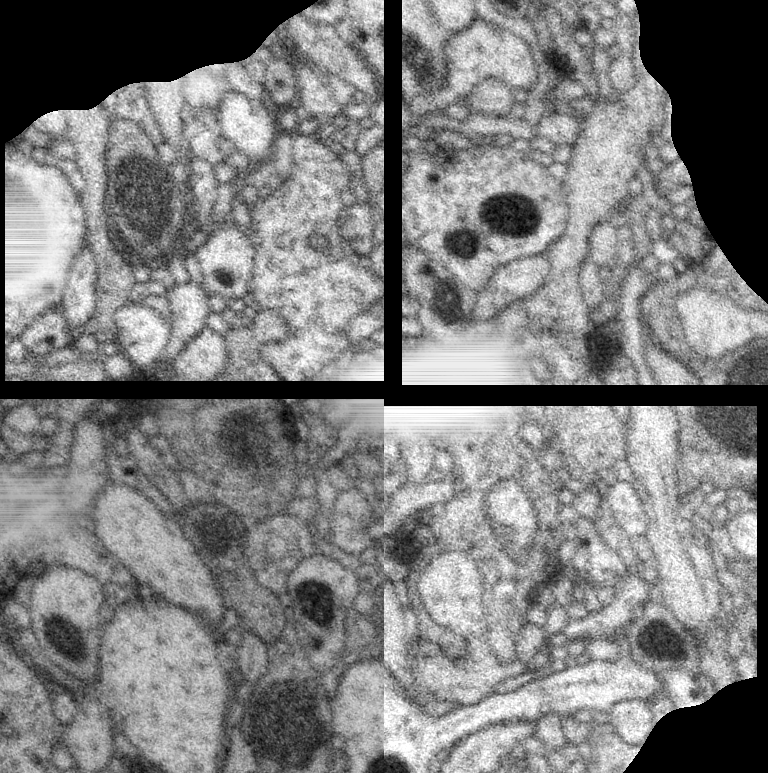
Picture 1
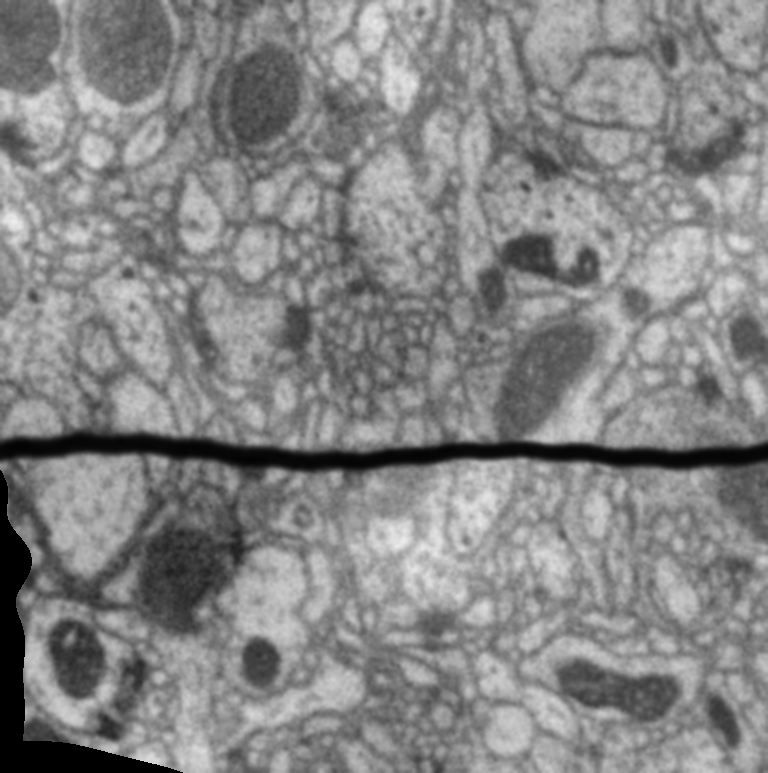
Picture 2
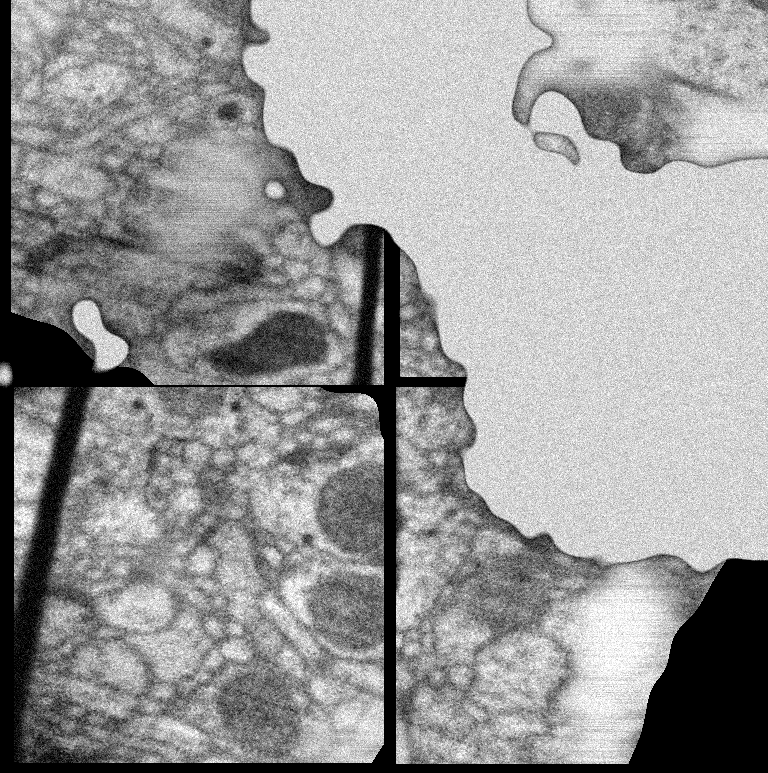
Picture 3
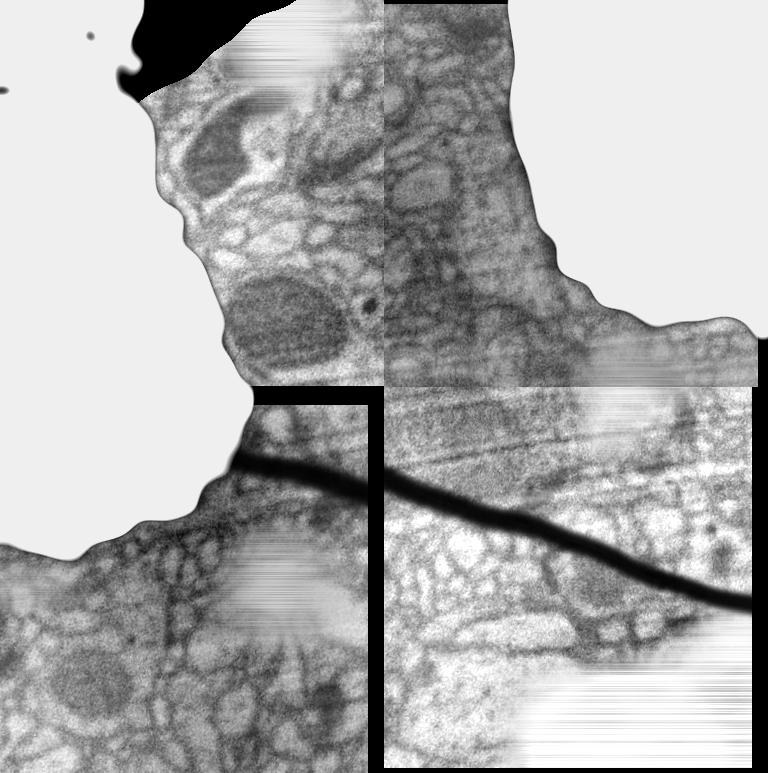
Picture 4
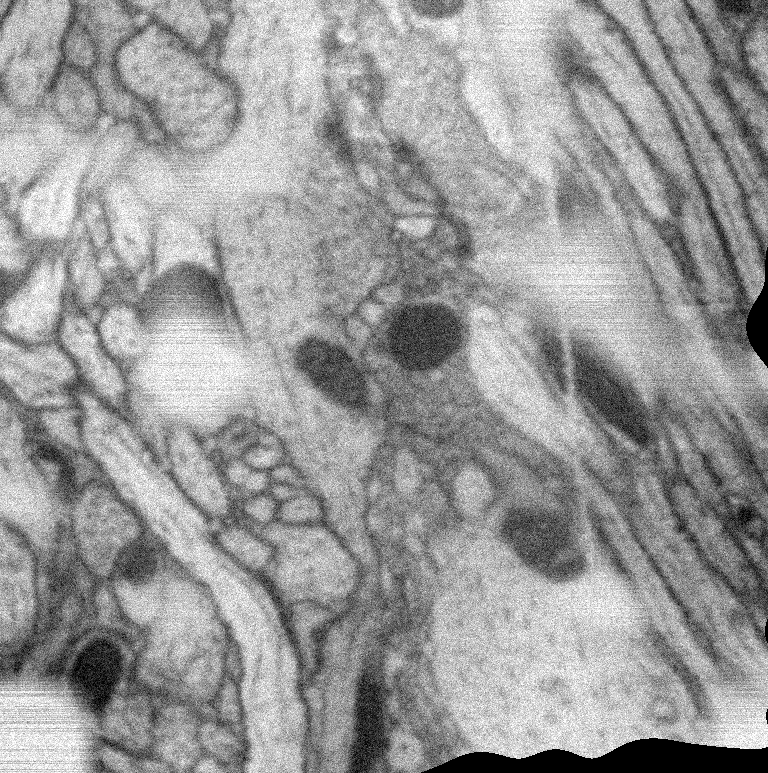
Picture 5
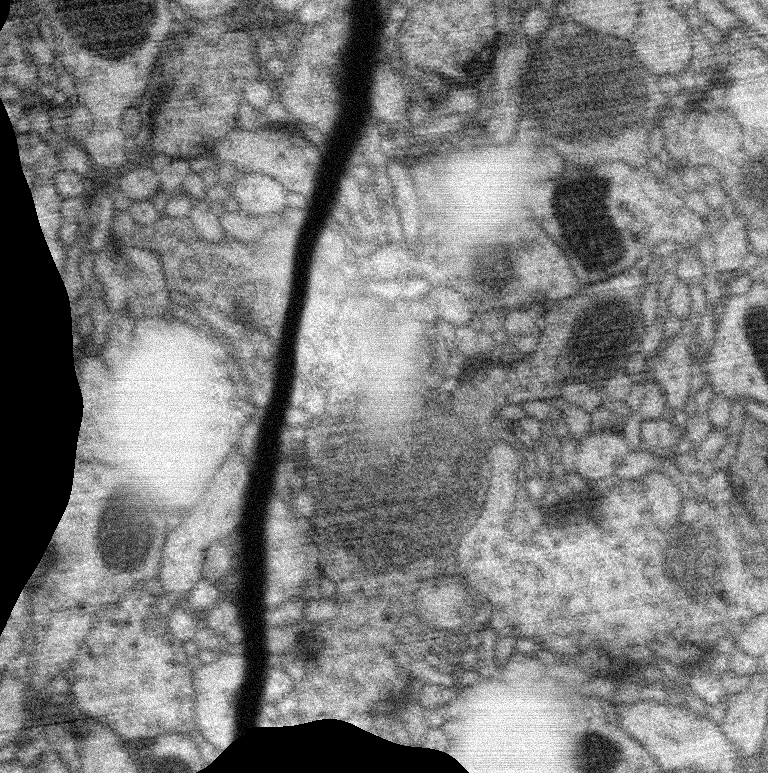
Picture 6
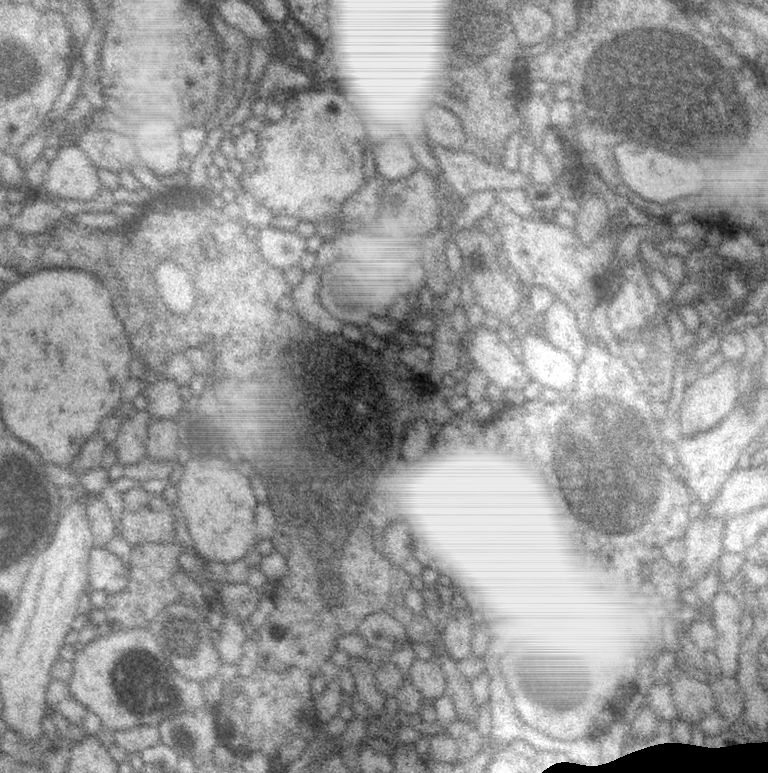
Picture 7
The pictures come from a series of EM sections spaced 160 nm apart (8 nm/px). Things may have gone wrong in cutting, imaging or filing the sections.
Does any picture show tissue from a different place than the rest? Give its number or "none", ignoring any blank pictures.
5

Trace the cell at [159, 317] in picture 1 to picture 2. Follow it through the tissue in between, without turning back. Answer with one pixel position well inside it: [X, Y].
[201, 223]

